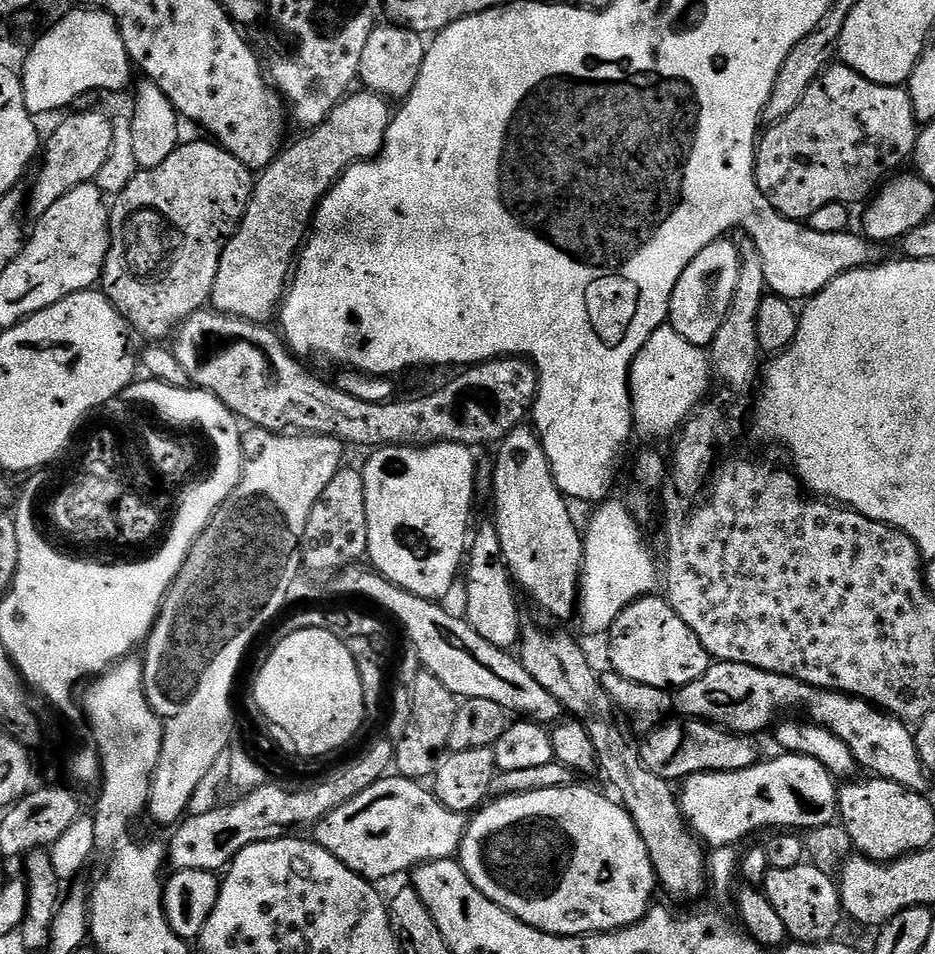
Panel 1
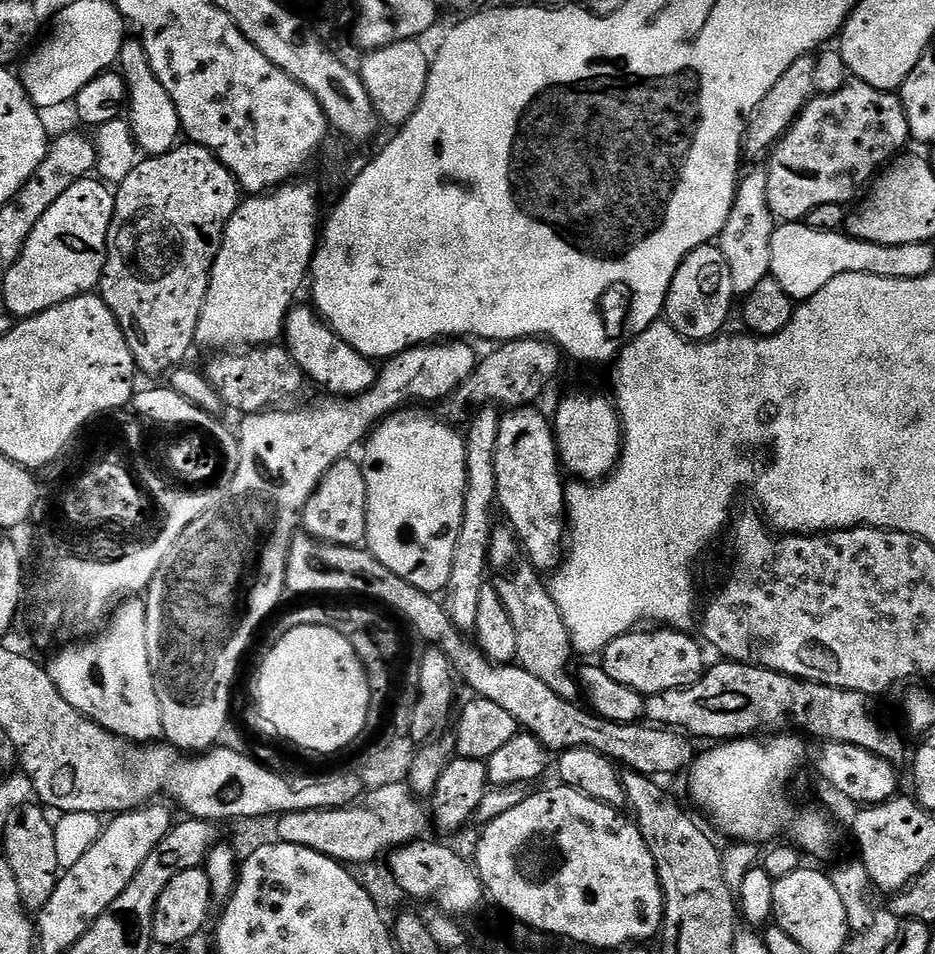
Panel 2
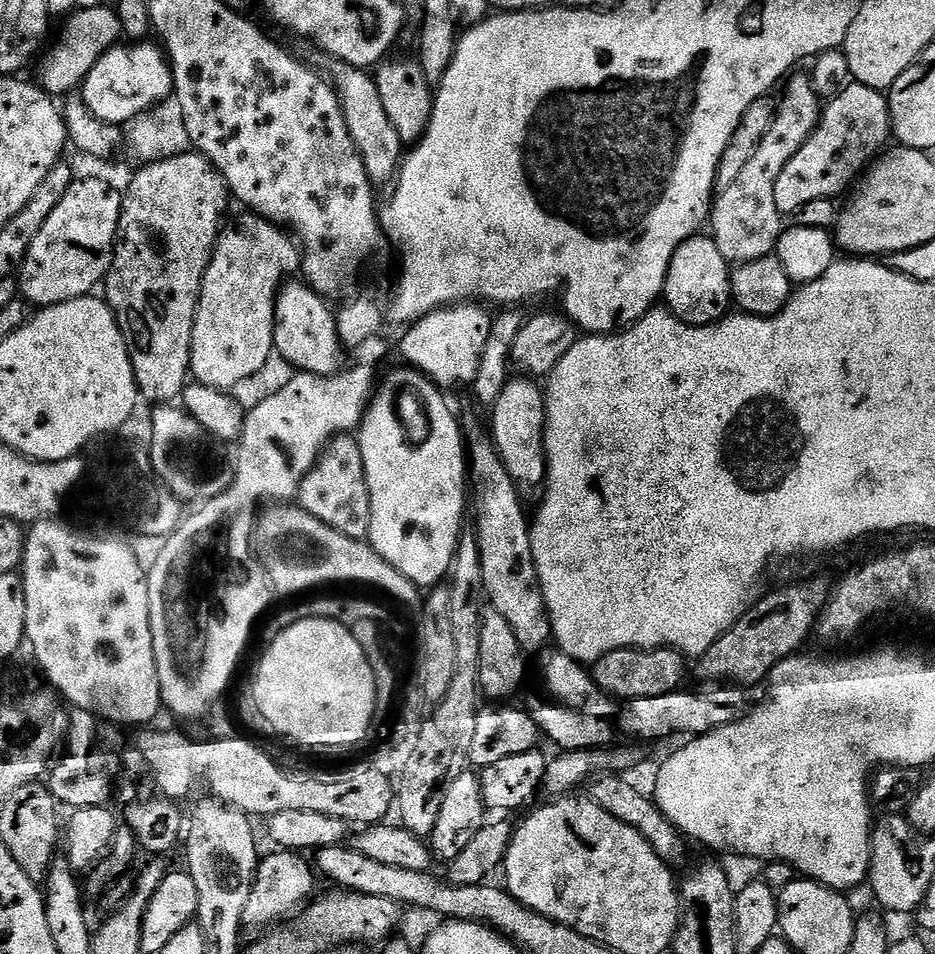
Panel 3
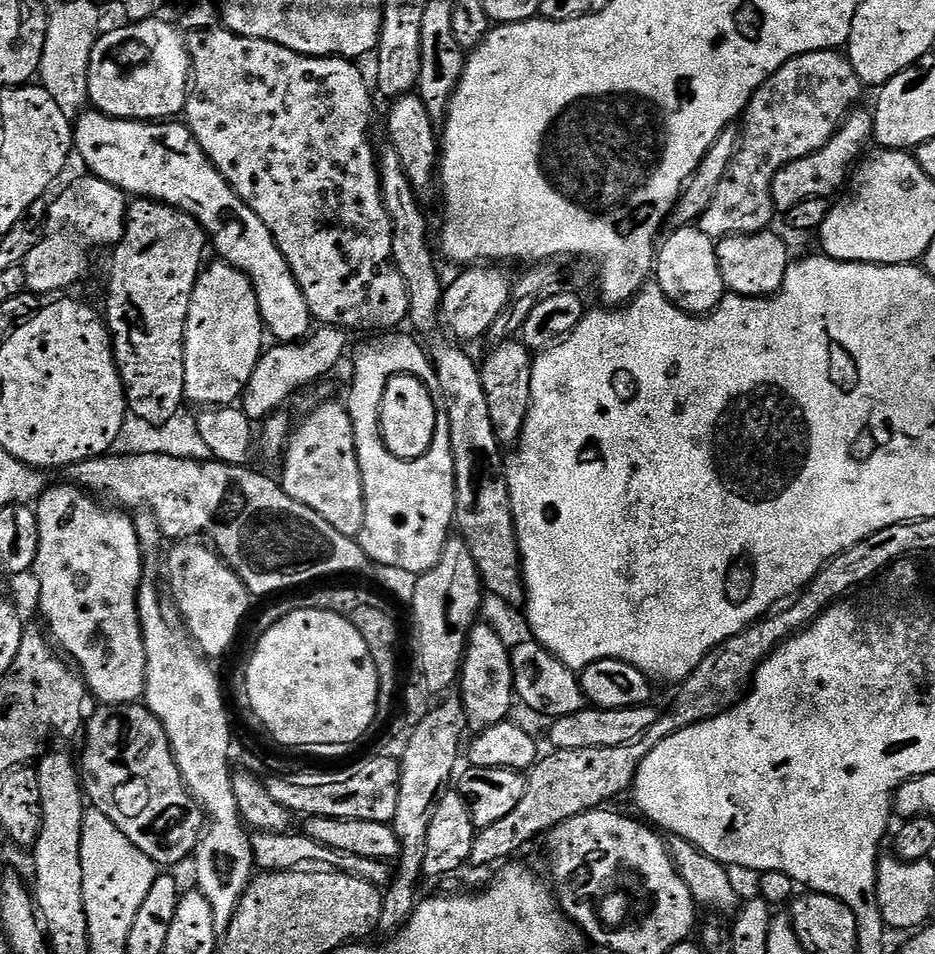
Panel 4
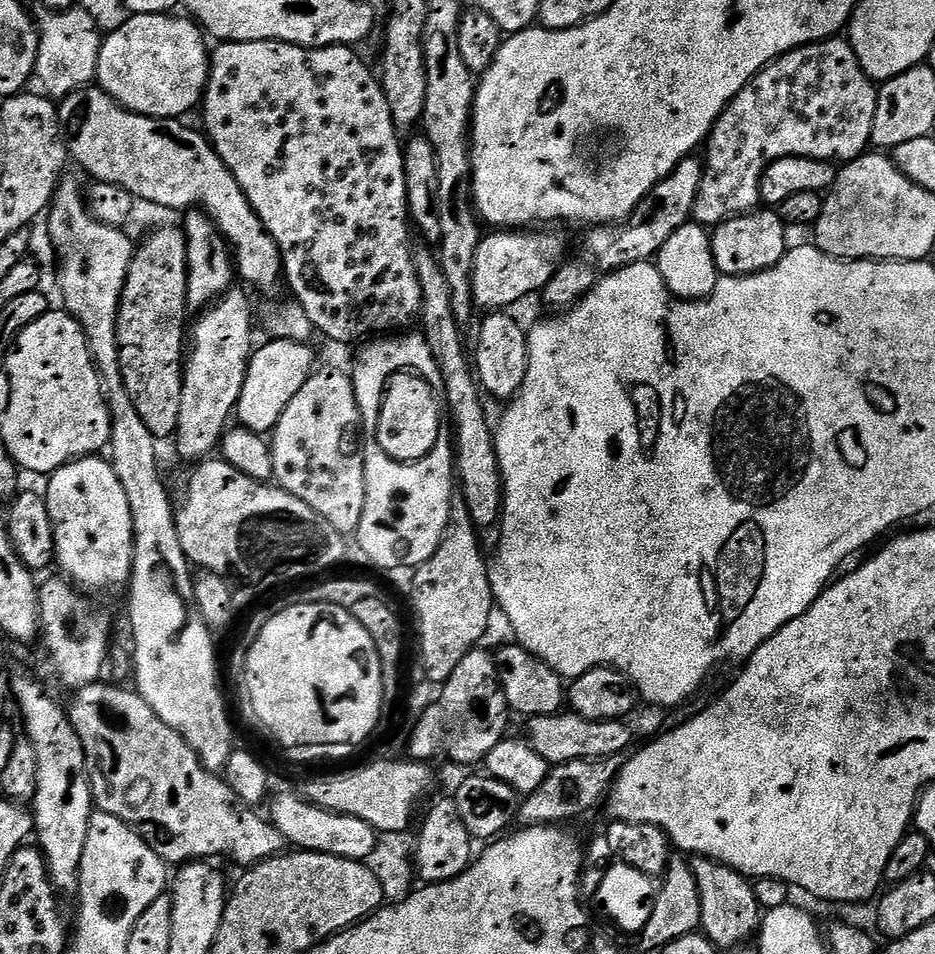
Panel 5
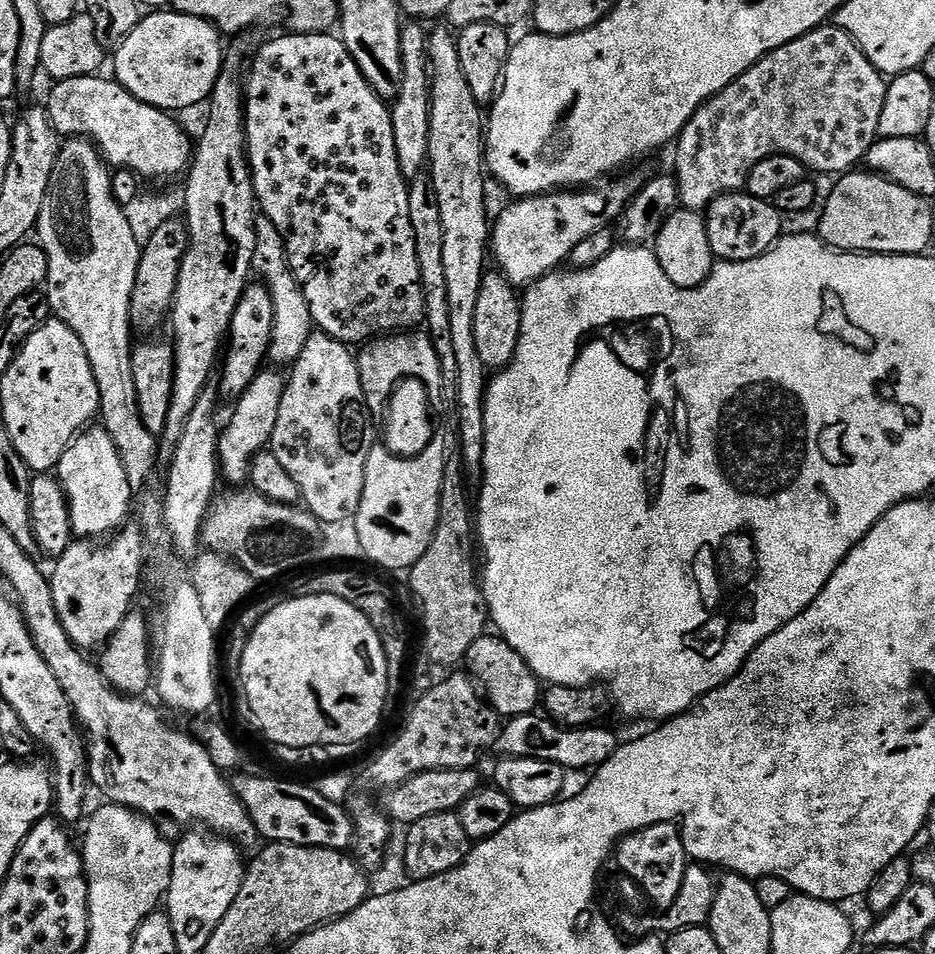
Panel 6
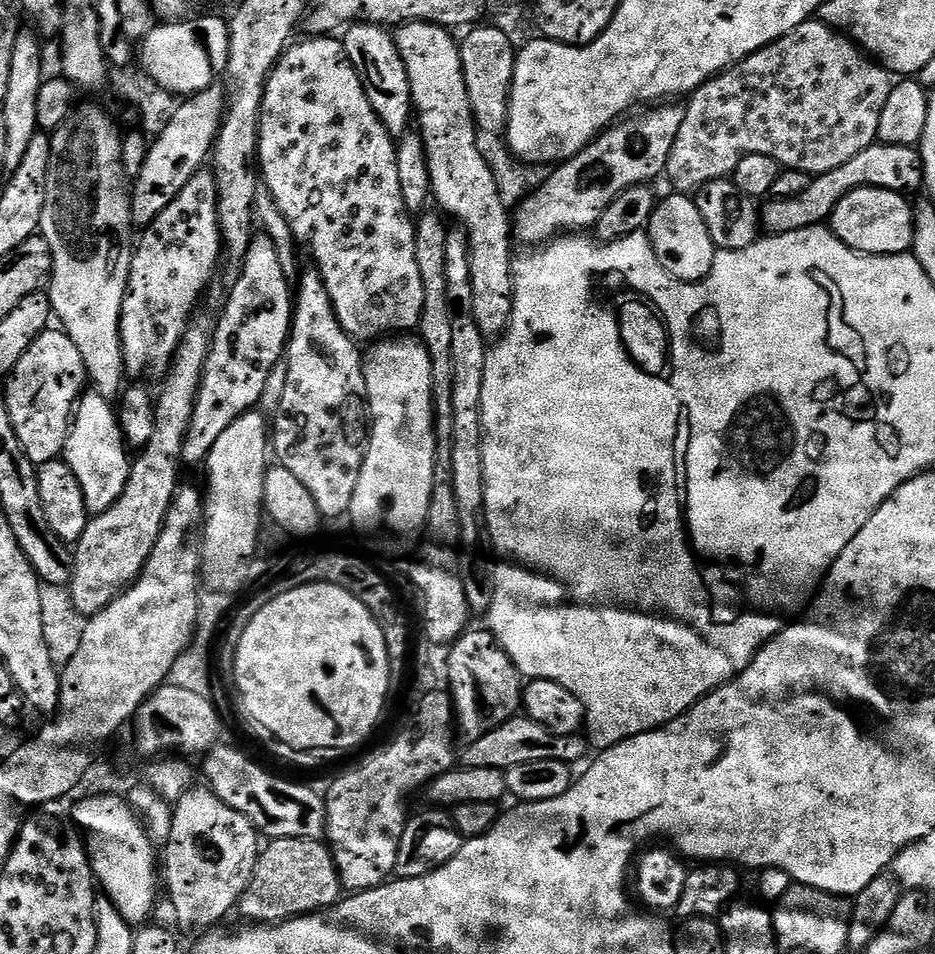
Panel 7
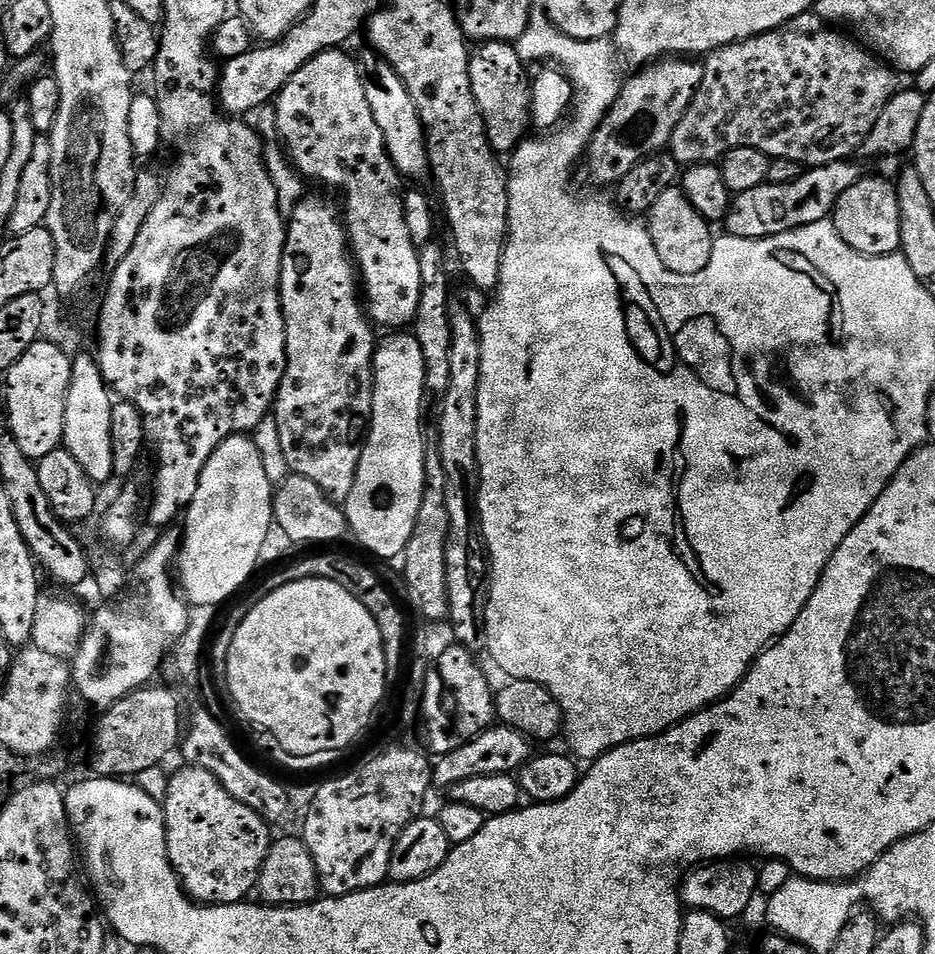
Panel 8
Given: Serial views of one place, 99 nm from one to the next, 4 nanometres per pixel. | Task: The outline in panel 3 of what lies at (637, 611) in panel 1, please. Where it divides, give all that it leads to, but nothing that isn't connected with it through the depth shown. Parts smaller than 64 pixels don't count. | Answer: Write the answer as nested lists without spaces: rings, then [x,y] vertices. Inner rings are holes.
[[[619,648],[591,665],[594,682],[620,702],[638,698],[658,698],[658,694],[670,694],[681,687],[684,680],[685,657],[675,648]]]

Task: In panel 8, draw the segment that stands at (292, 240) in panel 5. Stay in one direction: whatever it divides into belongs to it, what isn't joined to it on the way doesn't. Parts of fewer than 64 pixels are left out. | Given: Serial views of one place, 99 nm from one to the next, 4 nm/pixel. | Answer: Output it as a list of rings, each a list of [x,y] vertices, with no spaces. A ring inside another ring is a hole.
[[[329,50],[320,52],[308,62],[288,82],[283,90],[276,95],[274,107],[277,116],[277,137],[282,145],[283,151],[291,161],[292,167],[300,174],[305,181],[317,180],[320,184],[325,184],[328,188],[340,188],[344,195],[344,204],[342,203],[342,220],[346,225],[350,251],[354,257],[354,263],[358,269],[359,279],[362,281],[362,303],[366,309],[366,315],[373,325],[388,328],[384,330],[404,330],[404,328],[413,323],[416,319],[418,302],[420,301],[420,291],[422,290],[422,274],[420,273],[420,253],[410,242],[410,230],[406,226],[406,214],[404,213],[404,198],[401,189],[396,189],[402,184],[402,177],[392,164],[392,159],[388,157],[386,142],[382,138],[382,130],[378,130],[378,122],[374,122],[374,114],[370,114],[370,102],[366,102],[366,94],[362,90],[362,78],[360,70],[355,59],[352,60],[344,53],[344,50]]]

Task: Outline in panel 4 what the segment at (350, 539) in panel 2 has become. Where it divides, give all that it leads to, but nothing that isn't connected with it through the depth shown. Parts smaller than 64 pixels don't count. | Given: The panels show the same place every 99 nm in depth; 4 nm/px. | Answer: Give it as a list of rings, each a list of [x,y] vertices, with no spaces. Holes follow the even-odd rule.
[[[343,403],[320,404],[304,420],[300,429],[295,429],[282,454],[284,480],[282,486],[294,502],[310,506],[338,534],[359,537],[366,522],[366,498],[360,459],[356,449],[356,425],[353,413]]]

